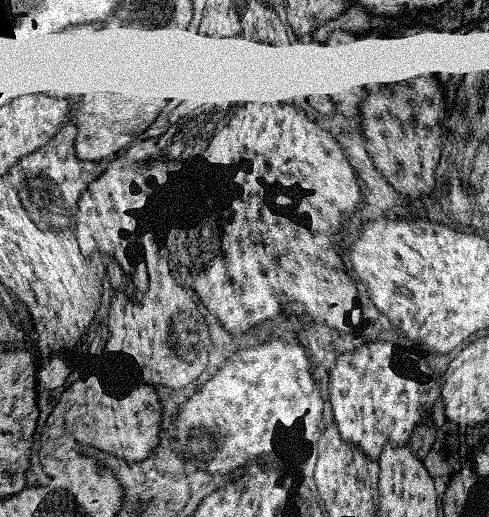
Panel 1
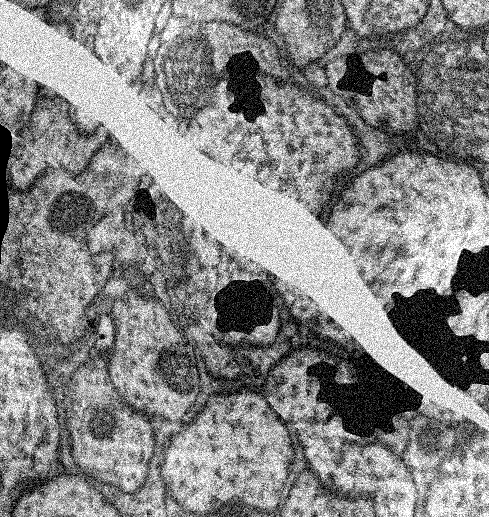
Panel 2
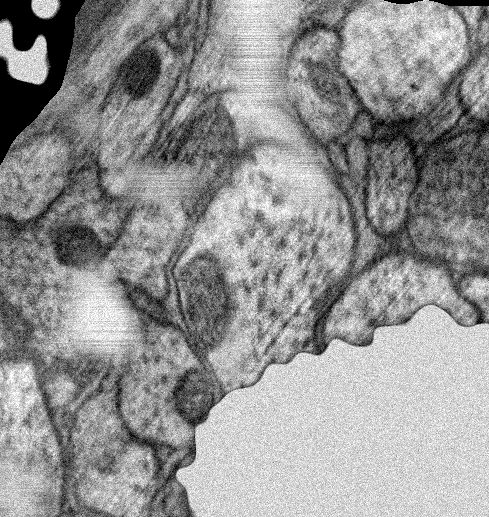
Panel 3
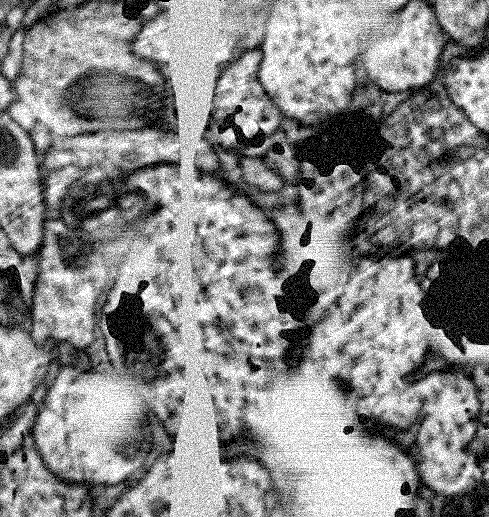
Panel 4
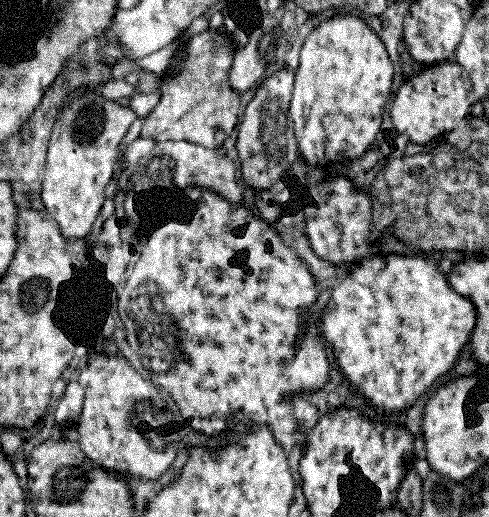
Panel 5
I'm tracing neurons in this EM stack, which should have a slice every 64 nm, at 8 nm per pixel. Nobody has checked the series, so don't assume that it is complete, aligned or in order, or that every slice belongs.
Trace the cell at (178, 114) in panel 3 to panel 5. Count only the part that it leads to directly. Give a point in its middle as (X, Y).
(140, 148)

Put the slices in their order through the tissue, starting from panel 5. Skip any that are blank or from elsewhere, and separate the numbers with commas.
5, 2, 3, 1, 4

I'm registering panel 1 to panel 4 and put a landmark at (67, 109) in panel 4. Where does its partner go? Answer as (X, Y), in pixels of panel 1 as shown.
(230, 10)

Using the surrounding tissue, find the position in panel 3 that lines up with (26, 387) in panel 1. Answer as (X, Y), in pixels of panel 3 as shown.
(37, 402)

